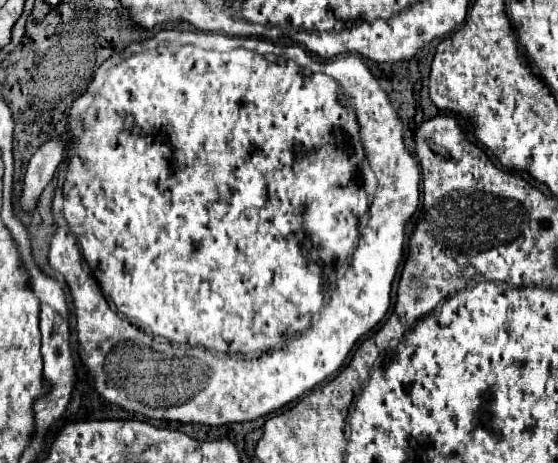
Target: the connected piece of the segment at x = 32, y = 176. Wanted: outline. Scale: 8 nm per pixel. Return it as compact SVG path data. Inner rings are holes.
M58 138L48 140L38 148L38 152L30 158L24 174L24 186L20 194L20 208L22 212L32 212L38 204L42 190L54 178L58 164L64 156L64 142Z

